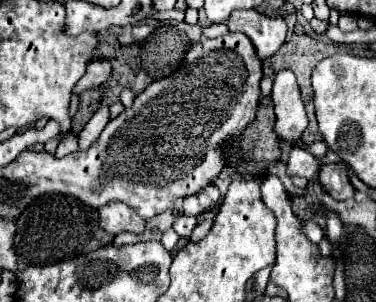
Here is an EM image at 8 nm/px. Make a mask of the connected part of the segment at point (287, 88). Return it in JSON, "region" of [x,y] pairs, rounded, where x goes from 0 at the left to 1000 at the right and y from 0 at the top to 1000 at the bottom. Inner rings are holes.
{"region":[[[745,235],[723,281],[723,334],[734,361],[734,440],[745,460],[777,474],[803,454],[819,414],[819,381],[798,328],[787,248],[777,235]]]}

